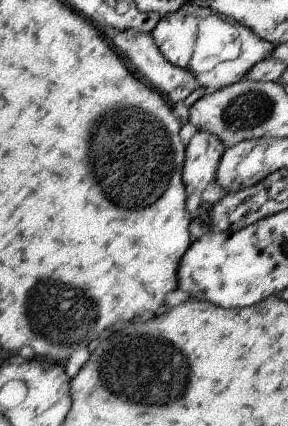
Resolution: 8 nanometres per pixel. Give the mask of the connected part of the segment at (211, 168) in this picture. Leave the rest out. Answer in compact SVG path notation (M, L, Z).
M197 132L187 145L182 181L195 203L217 204L228 193L218 183L218 170L226 148L222 140L210 132Z

